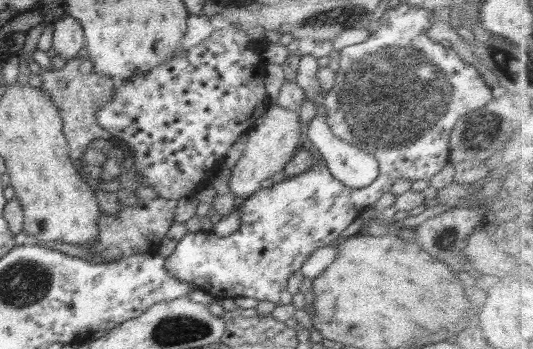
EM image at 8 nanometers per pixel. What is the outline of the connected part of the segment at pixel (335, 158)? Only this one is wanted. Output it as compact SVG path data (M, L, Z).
M318 115L307 125L307 145L314 145L323 158L330 173L341 183L349 188L363 188L369 186L378 177L377 159L369 150L337 139L329 128L323 115Z

